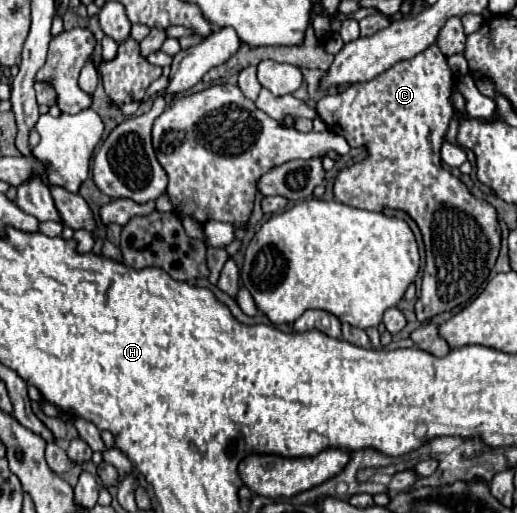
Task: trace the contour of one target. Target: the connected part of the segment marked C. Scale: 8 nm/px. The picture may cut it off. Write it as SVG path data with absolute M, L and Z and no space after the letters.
M433 44L425 52L419 52L409 60L393 64L389 70L385 70L369 82L353 84L345 92L325 96L317 102L317 114L327 124L327 130L343 136L351 148L365 146L369 154L361 164L355 164L339 172L335 180L335 198L353 208L383 210L387 206L403 210L417 222L423 234L427 262L421 296L415 304L415 314L419 322L425 322L435 314L453 310L455 306L469 302L487 282L489 272L495 266L495 260L501 250L501 228L497 224L499 220L495 208L475 198L467 190L467 186L449 170L443 170L441 164L441 144L453 118L449 102L451 86L453 72L447 66L447 60L441 54L439 46Z

